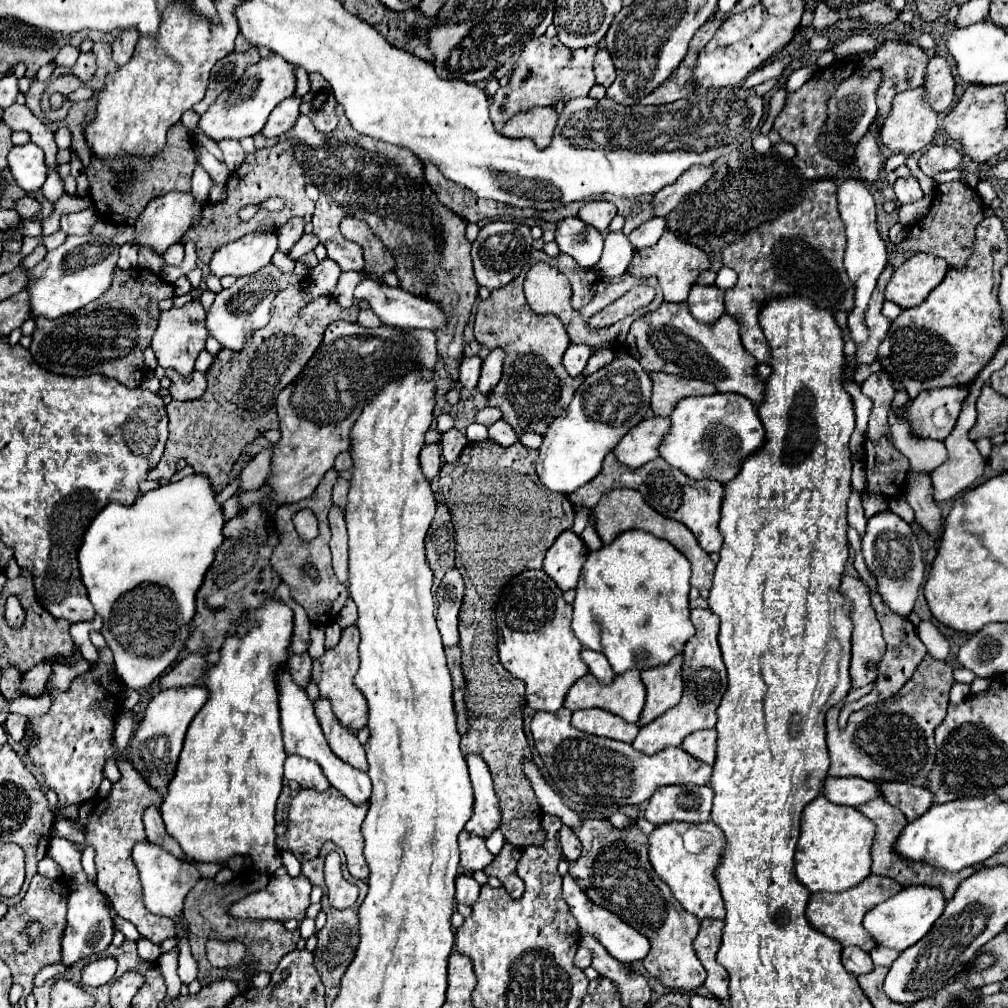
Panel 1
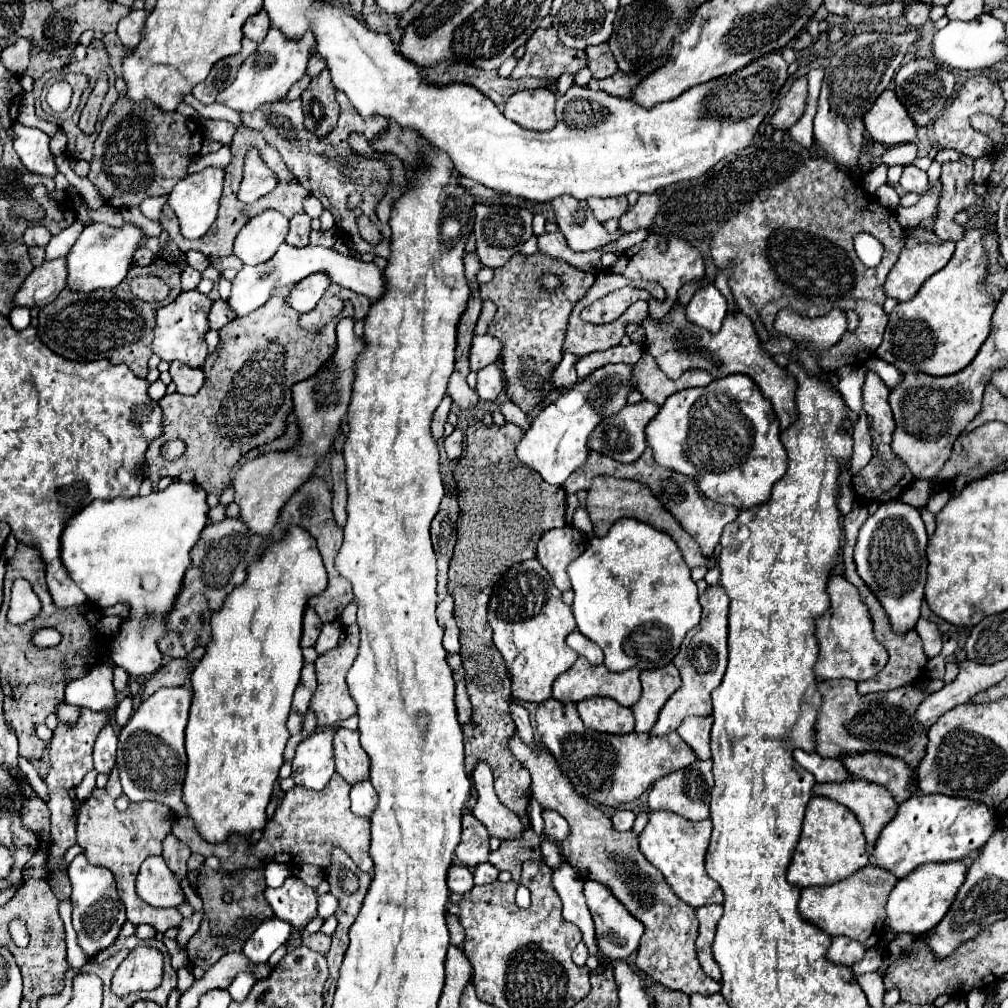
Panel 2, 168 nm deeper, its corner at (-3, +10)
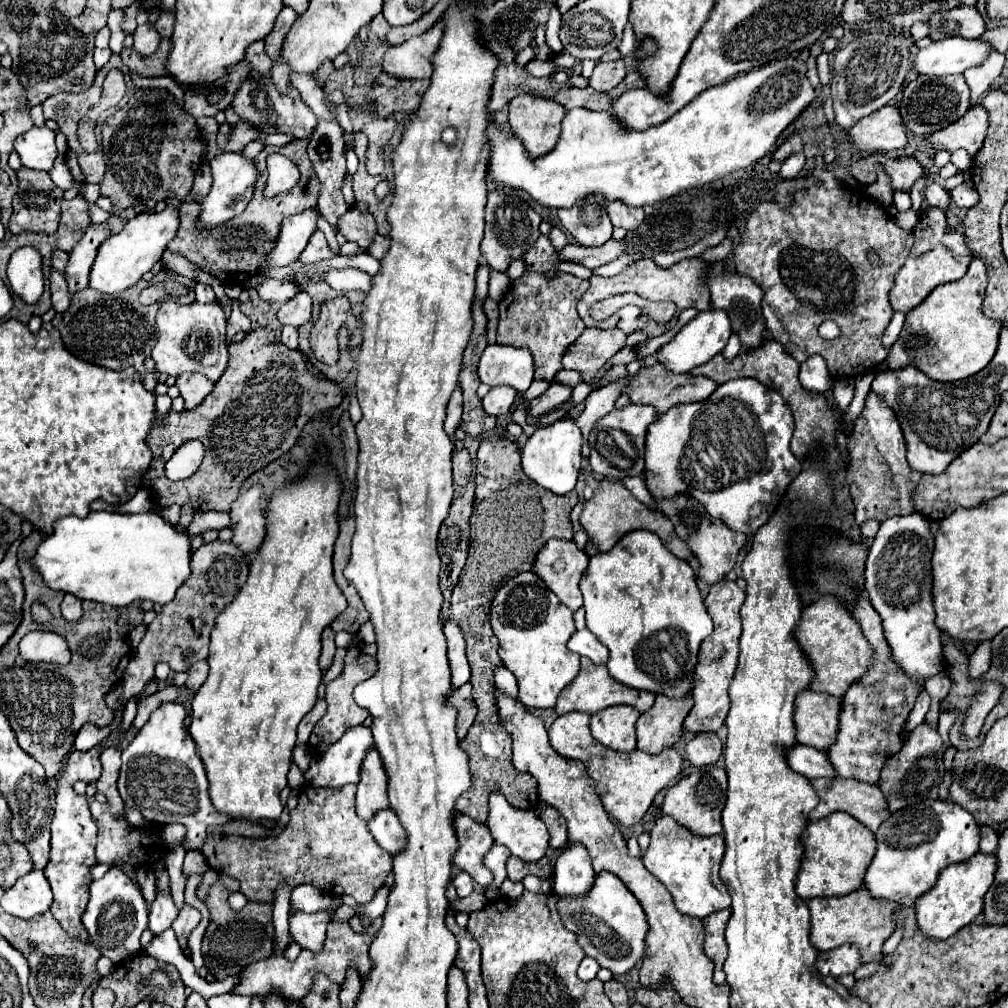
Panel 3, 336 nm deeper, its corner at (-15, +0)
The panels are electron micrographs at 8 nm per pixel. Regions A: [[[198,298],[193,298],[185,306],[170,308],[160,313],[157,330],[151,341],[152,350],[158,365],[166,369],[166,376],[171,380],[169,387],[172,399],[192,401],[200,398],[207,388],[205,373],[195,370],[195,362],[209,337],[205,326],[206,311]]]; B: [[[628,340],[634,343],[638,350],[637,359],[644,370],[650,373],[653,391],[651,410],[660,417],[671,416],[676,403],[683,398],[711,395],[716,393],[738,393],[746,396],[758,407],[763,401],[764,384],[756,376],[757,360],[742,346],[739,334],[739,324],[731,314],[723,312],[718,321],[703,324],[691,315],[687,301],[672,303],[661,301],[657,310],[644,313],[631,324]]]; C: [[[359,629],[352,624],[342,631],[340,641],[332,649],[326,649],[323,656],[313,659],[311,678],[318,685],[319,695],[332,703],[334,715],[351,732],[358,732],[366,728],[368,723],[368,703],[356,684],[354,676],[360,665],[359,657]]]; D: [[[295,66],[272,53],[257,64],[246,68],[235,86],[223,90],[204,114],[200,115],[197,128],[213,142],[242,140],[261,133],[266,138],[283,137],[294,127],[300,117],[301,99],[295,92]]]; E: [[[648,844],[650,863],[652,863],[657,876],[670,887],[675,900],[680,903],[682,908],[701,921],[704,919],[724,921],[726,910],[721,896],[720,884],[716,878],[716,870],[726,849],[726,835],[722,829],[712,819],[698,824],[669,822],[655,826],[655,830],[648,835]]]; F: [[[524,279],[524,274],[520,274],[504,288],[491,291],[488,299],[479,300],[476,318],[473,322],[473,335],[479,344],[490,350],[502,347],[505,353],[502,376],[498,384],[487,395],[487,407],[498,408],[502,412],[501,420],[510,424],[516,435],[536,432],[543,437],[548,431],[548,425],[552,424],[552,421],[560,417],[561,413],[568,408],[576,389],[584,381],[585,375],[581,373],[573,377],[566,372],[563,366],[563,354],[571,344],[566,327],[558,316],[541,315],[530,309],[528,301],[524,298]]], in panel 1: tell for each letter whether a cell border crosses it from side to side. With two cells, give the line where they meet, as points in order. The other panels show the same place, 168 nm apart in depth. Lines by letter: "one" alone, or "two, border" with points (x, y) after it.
A: two, border (166, 369), (173, 367), (184, 375), (194, 370)
B: two, border (649, 372), (656, 370), (665, 371), (684, 377), (704, 379), (710, 382), (718, 392)
C: one
D: two, border (292, 95), (285, 98), (269, 114), (261, 128), (261, 132)
E: one
F: one

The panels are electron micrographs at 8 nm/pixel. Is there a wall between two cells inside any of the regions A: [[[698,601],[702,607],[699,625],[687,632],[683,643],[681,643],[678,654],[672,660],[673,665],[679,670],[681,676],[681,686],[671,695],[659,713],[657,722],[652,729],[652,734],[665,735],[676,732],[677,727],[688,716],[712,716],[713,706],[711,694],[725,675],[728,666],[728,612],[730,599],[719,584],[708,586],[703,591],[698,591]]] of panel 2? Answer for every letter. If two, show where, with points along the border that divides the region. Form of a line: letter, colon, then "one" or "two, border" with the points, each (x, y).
A: one

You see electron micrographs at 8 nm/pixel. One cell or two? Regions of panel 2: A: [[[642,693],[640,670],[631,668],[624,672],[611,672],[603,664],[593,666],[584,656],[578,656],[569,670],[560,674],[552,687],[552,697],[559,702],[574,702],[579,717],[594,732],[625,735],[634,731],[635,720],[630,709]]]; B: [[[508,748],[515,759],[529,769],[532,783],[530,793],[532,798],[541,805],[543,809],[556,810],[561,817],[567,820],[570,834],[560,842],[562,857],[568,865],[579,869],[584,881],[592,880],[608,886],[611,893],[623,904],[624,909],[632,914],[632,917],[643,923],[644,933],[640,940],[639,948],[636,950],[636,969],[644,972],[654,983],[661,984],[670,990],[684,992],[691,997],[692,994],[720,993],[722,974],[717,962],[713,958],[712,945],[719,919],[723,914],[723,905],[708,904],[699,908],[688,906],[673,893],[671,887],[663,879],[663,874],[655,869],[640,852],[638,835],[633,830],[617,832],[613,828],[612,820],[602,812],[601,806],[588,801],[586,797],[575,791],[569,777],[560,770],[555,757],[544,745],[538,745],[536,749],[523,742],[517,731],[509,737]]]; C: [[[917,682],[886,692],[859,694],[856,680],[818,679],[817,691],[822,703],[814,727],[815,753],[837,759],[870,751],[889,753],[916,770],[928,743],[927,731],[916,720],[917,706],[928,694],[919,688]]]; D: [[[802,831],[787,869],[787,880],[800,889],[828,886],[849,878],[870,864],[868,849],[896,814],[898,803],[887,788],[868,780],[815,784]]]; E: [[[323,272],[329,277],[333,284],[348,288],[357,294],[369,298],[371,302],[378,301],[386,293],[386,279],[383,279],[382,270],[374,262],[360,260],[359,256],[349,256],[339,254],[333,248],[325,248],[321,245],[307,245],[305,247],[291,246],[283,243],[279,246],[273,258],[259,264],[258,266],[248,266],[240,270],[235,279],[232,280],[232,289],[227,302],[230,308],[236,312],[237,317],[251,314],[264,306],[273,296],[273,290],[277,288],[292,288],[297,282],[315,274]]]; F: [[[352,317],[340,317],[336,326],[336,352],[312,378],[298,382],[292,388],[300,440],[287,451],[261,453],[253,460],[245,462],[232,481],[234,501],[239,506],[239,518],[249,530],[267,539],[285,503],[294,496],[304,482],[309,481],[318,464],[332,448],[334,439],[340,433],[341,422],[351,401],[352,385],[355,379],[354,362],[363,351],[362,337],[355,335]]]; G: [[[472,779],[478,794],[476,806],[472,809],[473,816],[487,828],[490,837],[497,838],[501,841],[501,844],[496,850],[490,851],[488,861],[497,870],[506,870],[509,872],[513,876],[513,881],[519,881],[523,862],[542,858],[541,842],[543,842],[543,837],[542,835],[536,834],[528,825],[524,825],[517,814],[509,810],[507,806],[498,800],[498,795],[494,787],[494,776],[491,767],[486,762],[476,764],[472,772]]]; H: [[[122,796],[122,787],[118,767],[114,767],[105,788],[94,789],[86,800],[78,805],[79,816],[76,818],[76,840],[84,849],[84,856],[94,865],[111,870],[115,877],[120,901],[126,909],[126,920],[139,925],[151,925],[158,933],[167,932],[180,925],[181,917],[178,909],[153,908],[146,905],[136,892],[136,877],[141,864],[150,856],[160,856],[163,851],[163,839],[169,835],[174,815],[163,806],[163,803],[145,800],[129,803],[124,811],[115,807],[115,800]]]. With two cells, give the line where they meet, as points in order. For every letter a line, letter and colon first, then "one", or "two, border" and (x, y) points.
A: two, border (576, 703), (587, 697), (602, 695), (612, 697), (619, 704), (629, 708)
B: two, border (696, 909), (696, 957), (702, 971), (708, 977), (719, 982)
C: one
D: two, border (814, 795), (822, 795), (842, 803), (856, 817), (869, 847)
E: one
F: one
G: two, border (528, 827), (518, 837), (501, 841)
H: one

